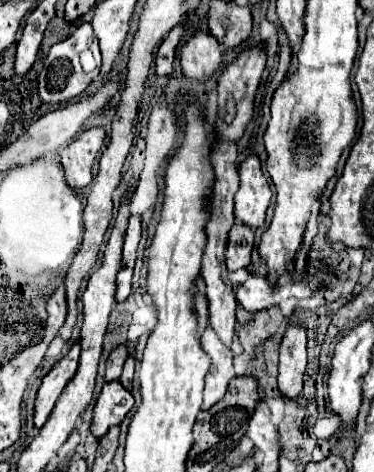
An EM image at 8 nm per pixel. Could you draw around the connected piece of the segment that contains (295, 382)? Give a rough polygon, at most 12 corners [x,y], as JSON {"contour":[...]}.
{"contour":[[291,321],[279,349],[279,389],[297,397],[307,367],[307,333]]}

